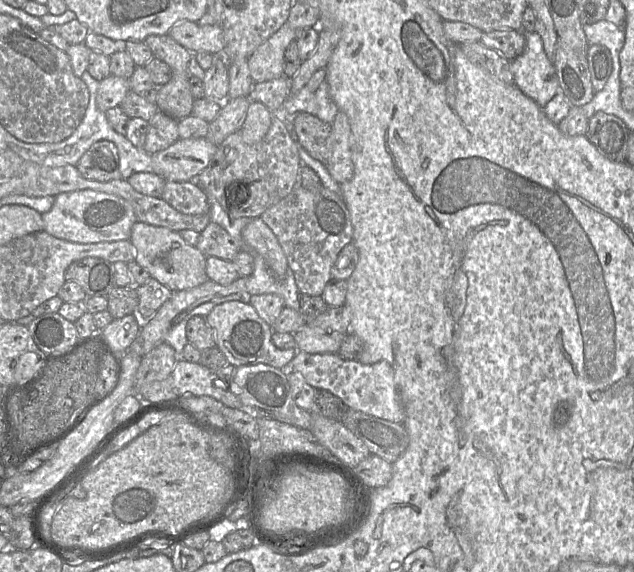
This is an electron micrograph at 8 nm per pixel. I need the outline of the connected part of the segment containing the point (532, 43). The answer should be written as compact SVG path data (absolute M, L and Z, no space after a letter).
M536 31L525 32L524 52L510 61L514 85L543 108L558 92L559 81Z

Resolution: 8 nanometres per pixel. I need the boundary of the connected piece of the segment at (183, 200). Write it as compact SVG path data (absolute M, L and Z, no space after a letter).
M166 181L161 198L181 213L209 214L207 195L196 182Z

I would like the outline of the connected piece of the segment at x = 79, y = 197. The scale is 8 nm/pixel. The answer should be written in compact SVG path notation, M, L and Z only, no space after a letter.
M95 190L64 192L55 196L52 208L42 214L44 230L48 234L75 243L98 243L129 240L132 226L137 222L131 204L123 198Z

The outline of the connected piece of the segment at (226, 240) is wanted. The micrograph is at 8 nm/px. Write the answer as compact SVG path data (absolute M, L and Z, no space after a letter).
M210 222L200 233L196 247L206 257L218 257L233 261L241 251L237 241L220 225Z

